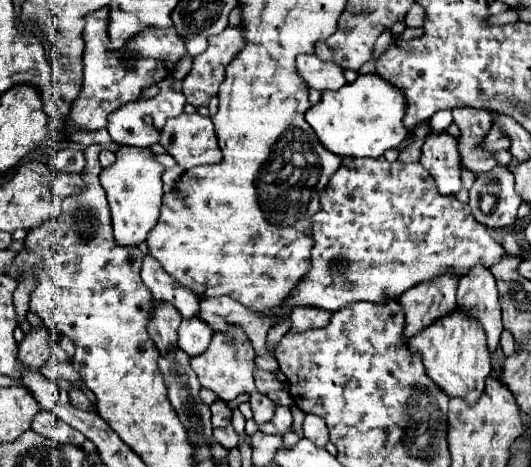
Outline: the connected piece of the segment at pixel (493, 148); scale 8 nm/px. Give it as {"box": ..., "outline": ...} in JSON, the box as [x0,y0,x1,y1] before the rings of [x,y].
{"box":[479,126,509,152],"outline":[[[493,126],[489,130],[489,134],[483,138],[483,142],[479,144],[479,148],[487,150],[487,152],[497,152],[497,150],[507,150],[509,148],[509,138],[505,136],[505,132],[497,126]]]}

